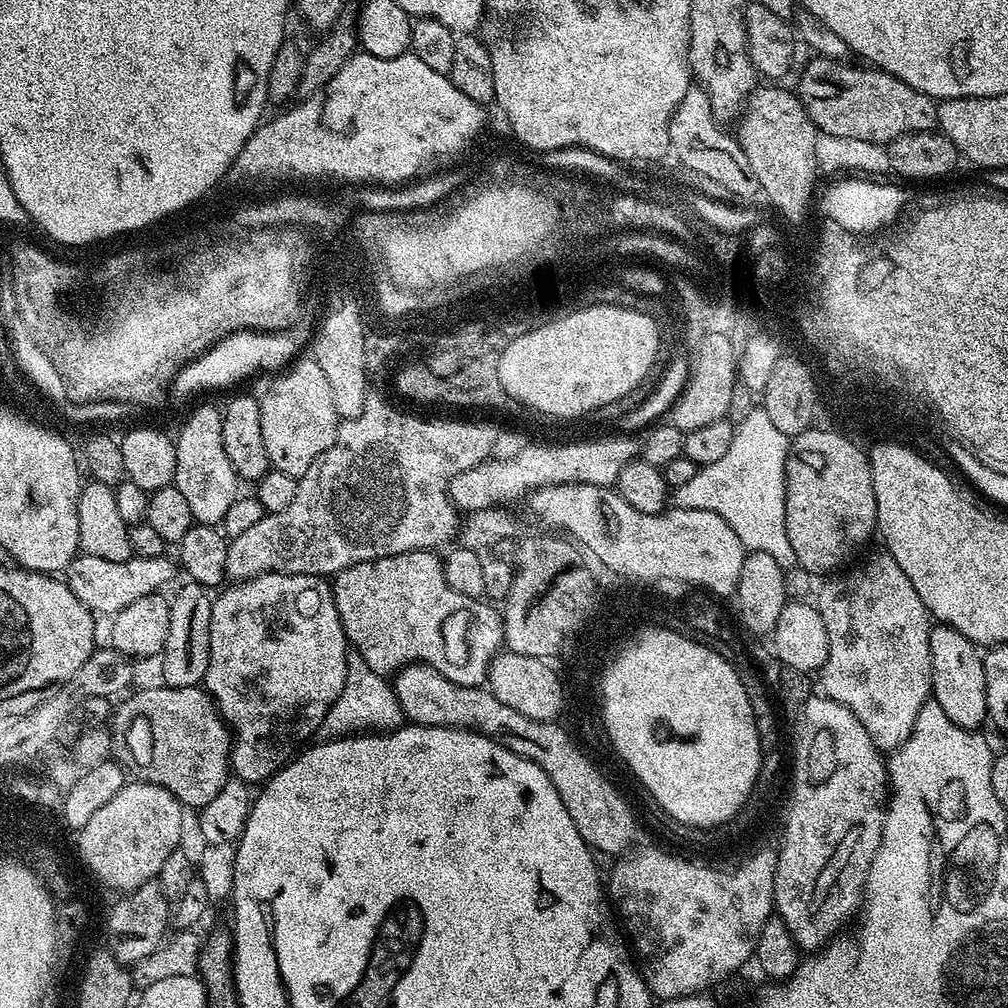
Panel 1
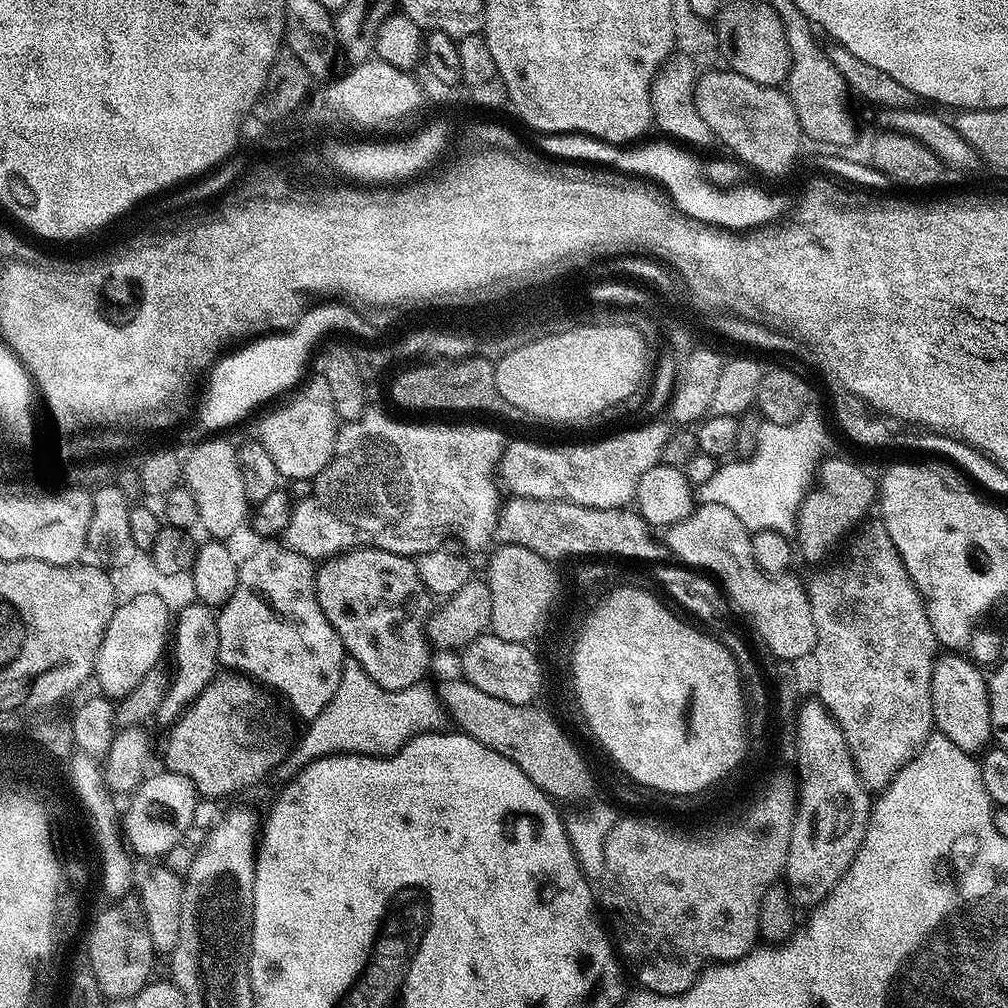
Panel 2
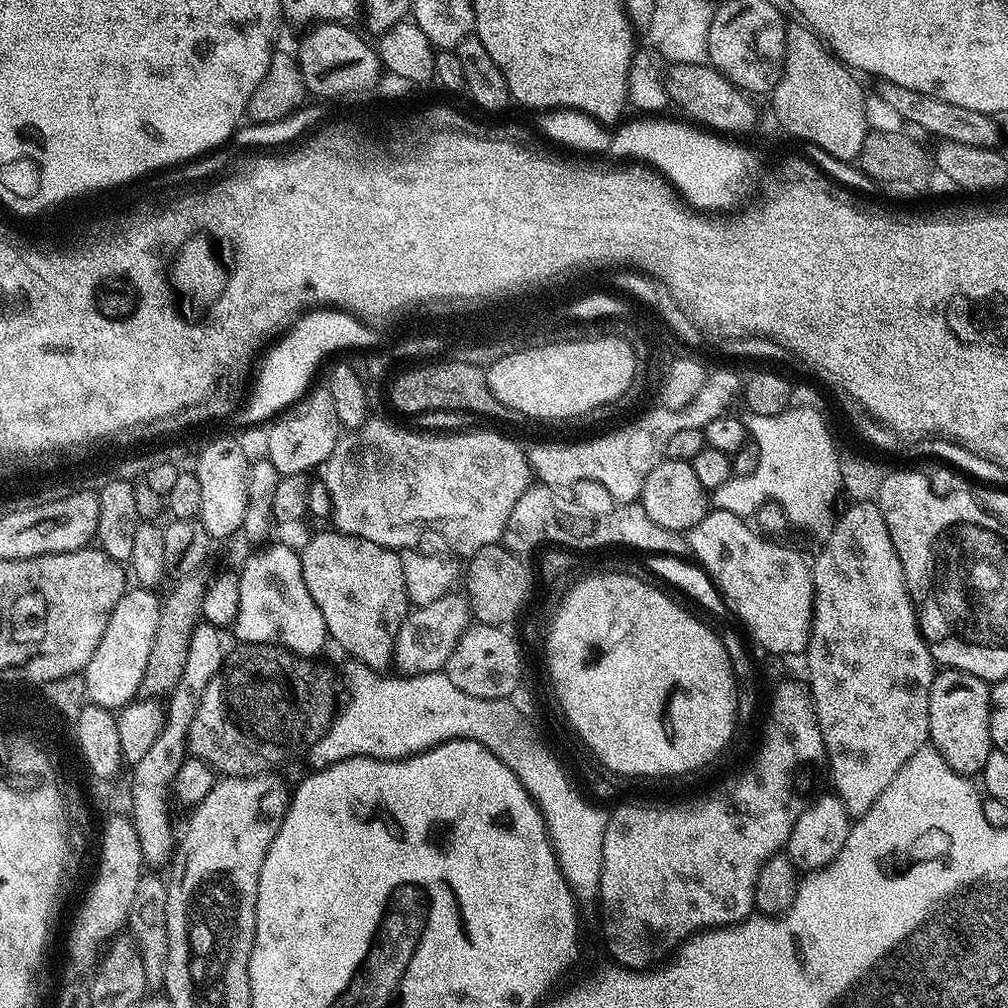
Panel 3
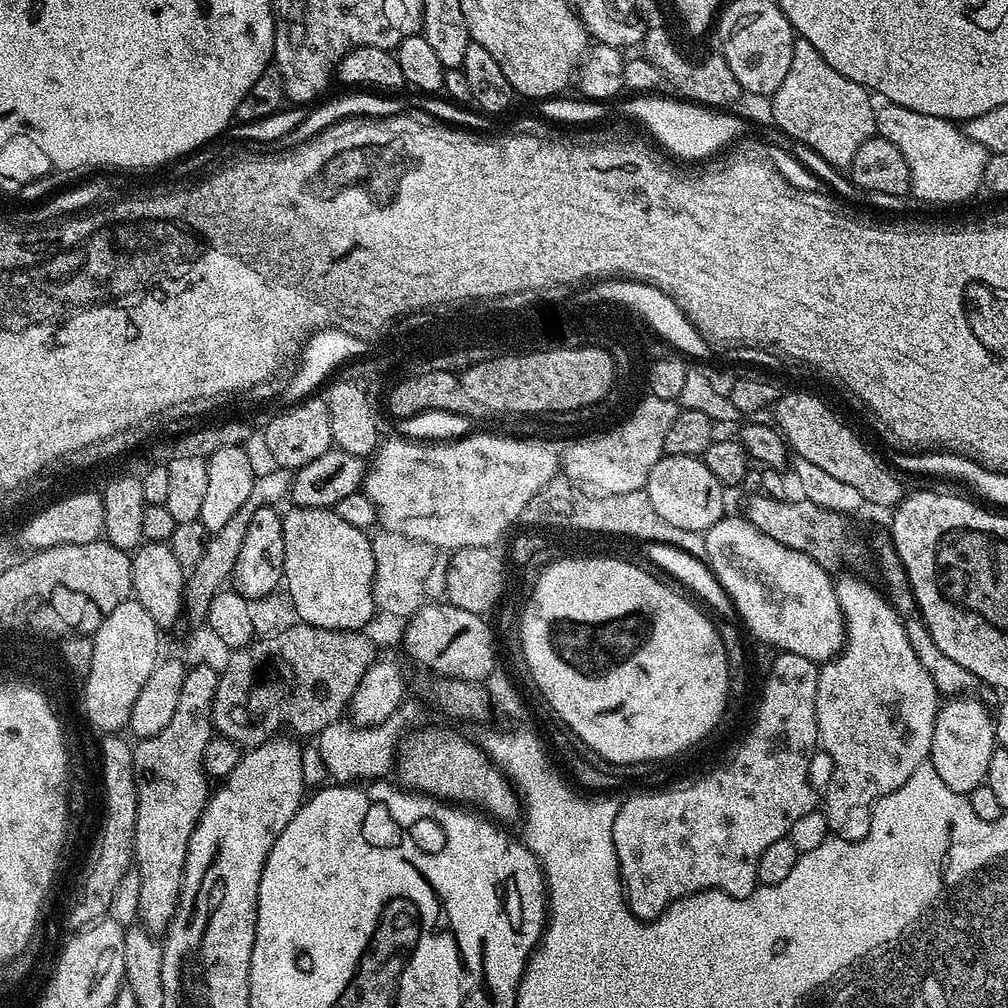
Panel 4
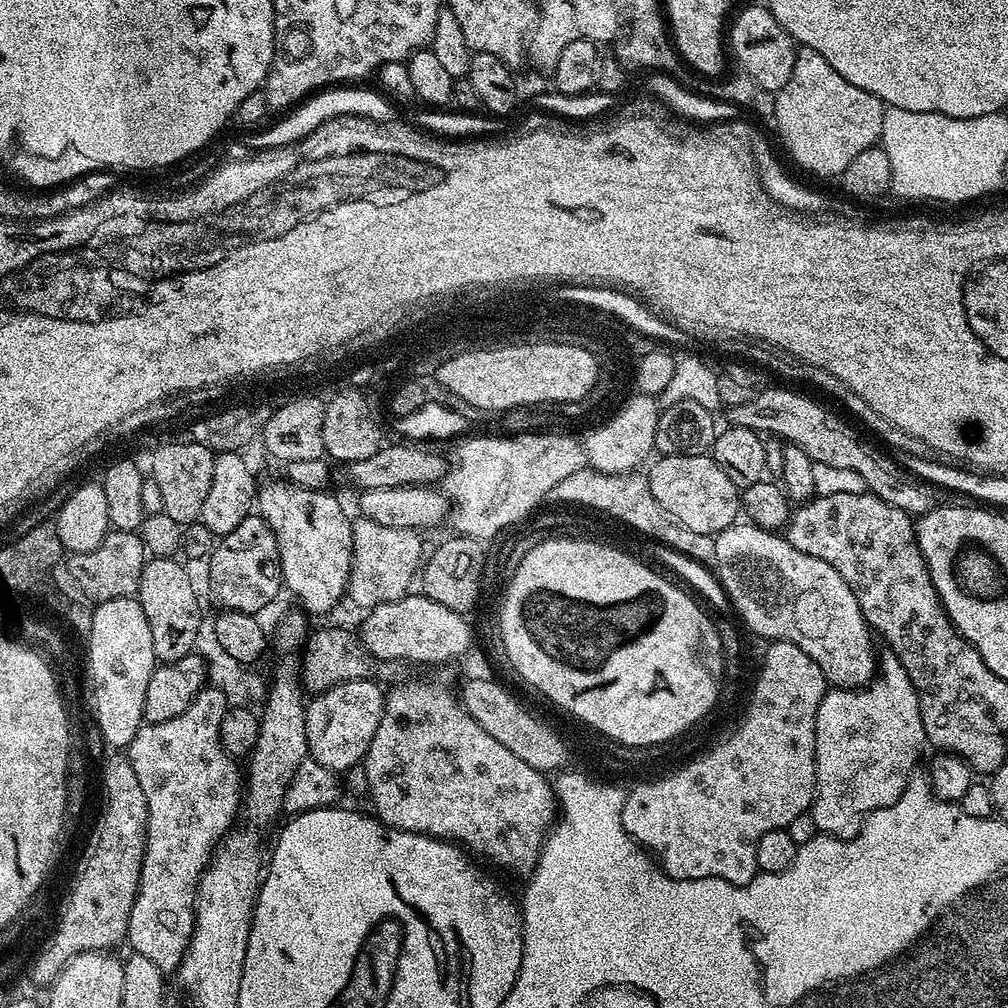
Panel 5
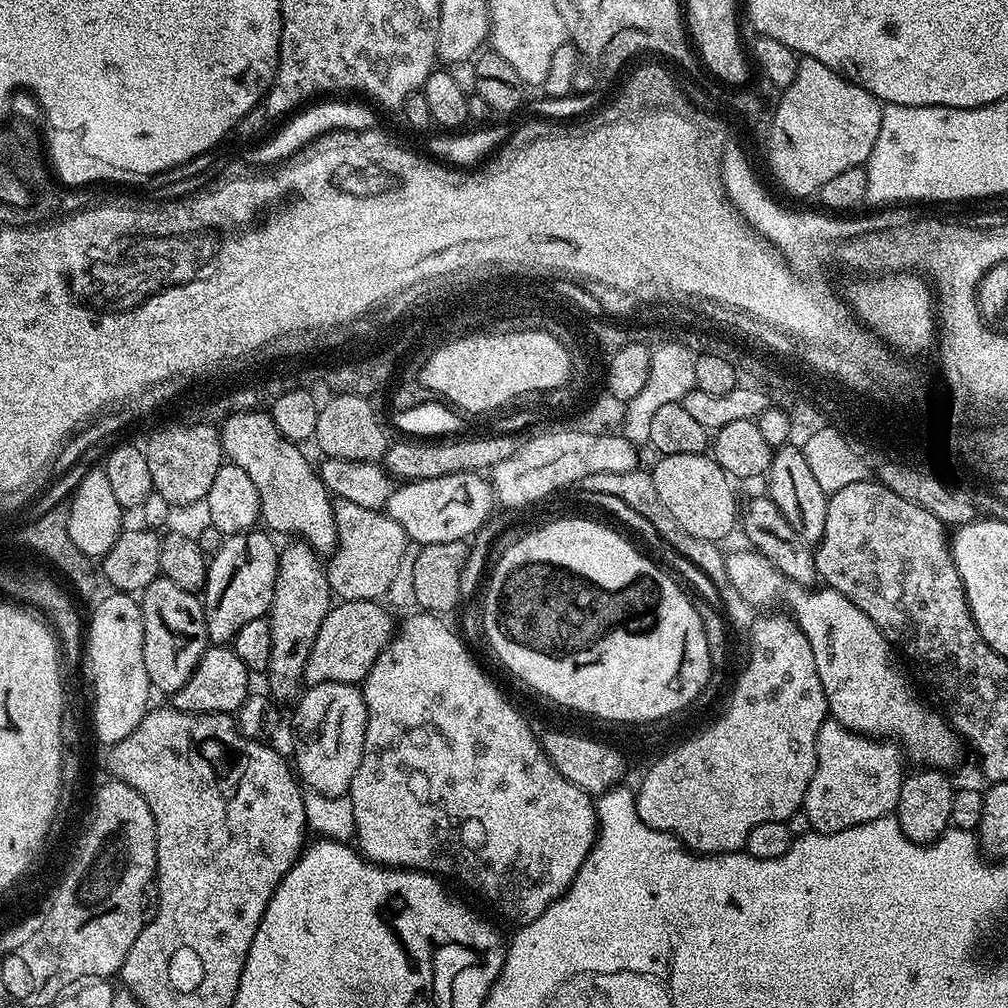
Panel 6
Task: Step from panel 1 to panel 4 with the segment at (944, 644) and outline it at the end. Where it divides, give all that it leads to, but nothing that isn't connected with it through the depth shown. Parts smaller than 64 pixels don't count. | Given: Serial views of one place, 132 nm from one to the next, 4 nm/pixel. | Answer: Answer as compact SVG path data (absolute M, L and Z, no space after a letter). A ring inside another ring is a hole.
M961 694L955 698L948 698L936 710L936 725L932 739L932 754L930 762L934 770L938 770L938 778L950 786L955 792L970 793L986 781L986 770L990 770L990 754L997 748L996 725L993 713L984 706L980 700L971 700L968 694Z

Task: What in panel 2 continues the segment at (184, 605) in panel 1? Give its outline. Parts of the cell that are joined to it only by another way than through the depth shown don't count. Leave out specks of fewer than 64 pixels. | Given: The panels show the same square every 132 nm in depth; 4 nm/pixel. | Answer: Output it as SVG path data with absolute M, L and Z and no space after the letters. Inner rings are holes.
M199 602L192 603L175 613L174 616L174 635L170 640L170 656L176 659L176 669L172 668L170 672L171 680L168 690L162 704L158 706L155 714L157 721L161 720L164 726L171 726L179 720L180 715L188 709L188 705L193 704L198 698L198 694L202 694L202 690L206 690L206 686L212 683L218 675L218 669L221 667L218 658L218 626L216 625L217 613Z

